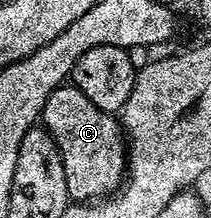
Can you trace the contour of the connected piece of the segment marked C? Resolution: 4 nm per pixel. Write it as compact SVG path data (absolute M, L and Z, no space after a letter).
M63 86L52 90L40 120L58 144L71 201L93 202L122 187L128 167L128 152L124 147L124 129L111 113L88 102L78 88Z

